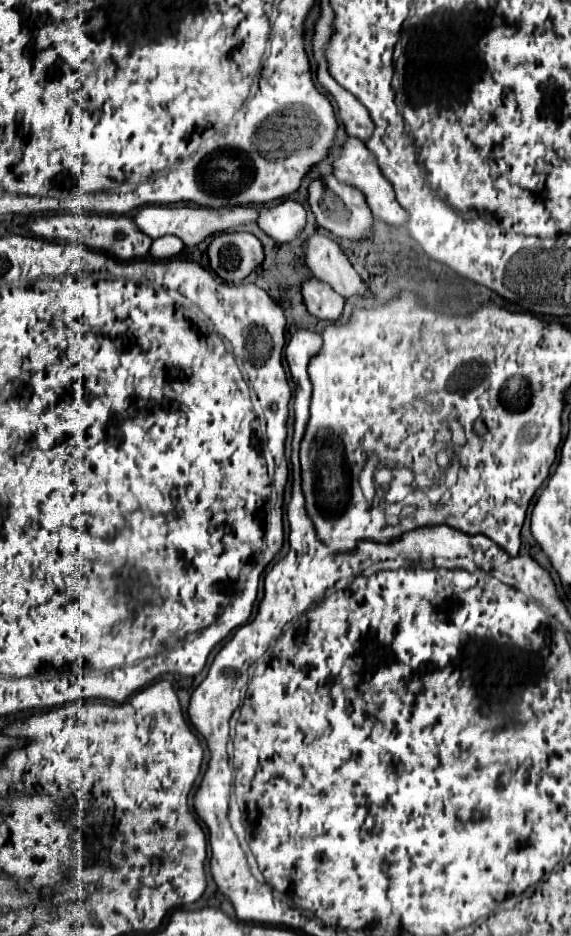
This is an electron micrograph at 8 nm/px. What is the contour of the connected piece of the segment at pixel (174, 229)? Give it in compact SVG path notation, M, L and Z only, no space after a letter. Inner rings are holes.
M145 206L137 210L133 222L153 240L165 234L175 234L181 240L205 240L215 234L215 208Z

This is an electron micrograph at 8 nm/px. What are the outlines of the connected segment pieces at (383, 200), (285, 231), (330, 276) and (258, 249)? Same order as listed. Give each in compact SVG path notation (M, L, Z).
M347 136L347 140L343 142L343 146L339 148L339 154L333 160L333 174L341 182L351 184L351 186L359 188L365 194L367 204L369 204L369 208L371 208L371 212L373 212L375 218L379 218L379 220L383 220L387 224L393 224L393 226L403 226L405 224L407 214L403 212L403 208L395 200L395 192L391 188L389 180L379 172L379 166L375 164L375 156L371 156L371 152L367 150L367 146L365 146L363 140Z
M293 200L267 204L259 208L257 224L275 242L291 242L305 228L305 210Z
M313 234L305 240L305 264L313 276L327 280L343 298L365 294L367 286L361 282L359 274L351 266L339 244L327 236Z
M223 232L207 248L211 268L227 282L241 282L263 262L263 246L249 232Z

